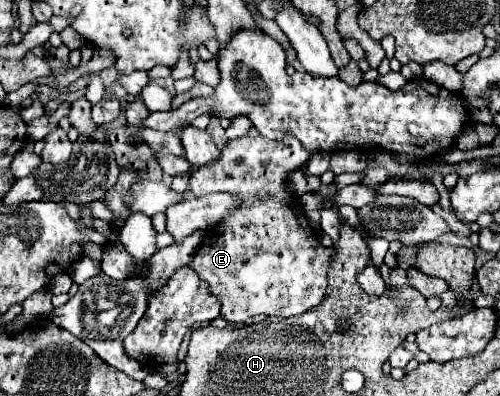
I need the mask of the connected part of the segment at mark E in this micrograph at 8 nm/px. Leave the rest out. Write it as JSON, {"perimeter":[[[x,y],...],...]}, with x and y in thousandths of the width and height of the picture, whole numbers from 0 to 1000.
{"perimeter":[[[510,323],[494,343],[458,354],[442,379],[442,399],[418,419],[406,419],[382,439],[378,475],[390,495],[414,495],[422,485],[462,485],[482,495],[482,520],[466,535],[454,535],[434,571],[410,586],[390,652],[374,667],[394,697],[418,717],[422,742],[442,763],[442,803],[458,818],[490,813],[506,798],[598,798],[630,778],[654,737],[654,677],[670,641],[670,626],[650,626],[630,601],[618,576],[610,530],[574,470],[582,434],[598,429],[622,389],[594,359],[586,343],[570,343],[562,359],[542,359],[526,348]]]}

